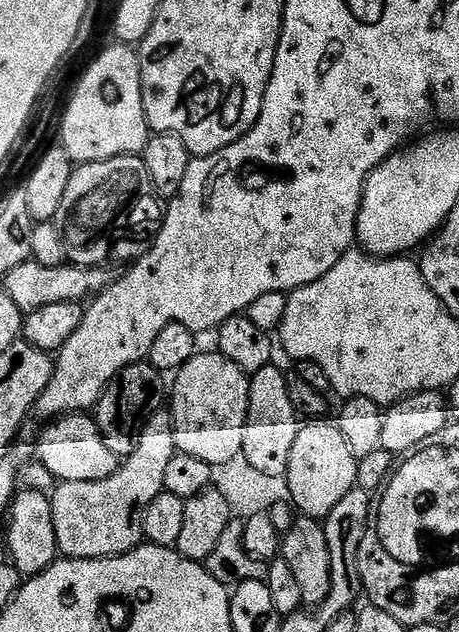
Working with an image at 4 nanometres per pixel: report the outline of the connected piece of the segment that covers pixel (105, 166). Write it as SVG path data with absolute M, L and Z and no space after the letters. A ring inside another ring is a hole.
M133 155L77 164L54 224L60 228L64 256L71 264L104 267L112 263L108 261L135 258L135 245L155 241L164 226L165 212L143 156Z

